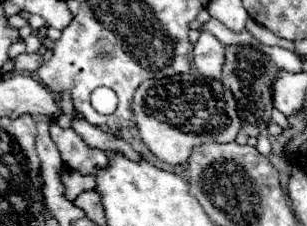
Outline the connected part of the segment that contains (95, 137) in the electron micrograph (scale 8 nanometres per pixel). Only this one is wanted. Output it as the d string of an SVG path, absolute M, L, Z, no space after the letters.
M73 119L71 127L87 141L87 145L91 145L91 147L95 147L95 149L101 149L101 151L121 151L121 153L125 153L125 155L131 157L131 159L139 159L137 151L133 151L133 147L131 147L127 141L117 139L117 137L101 131L99 127L91 125L91 123L85 121L85 119L81 119L81 121L79 121L79 119Z

